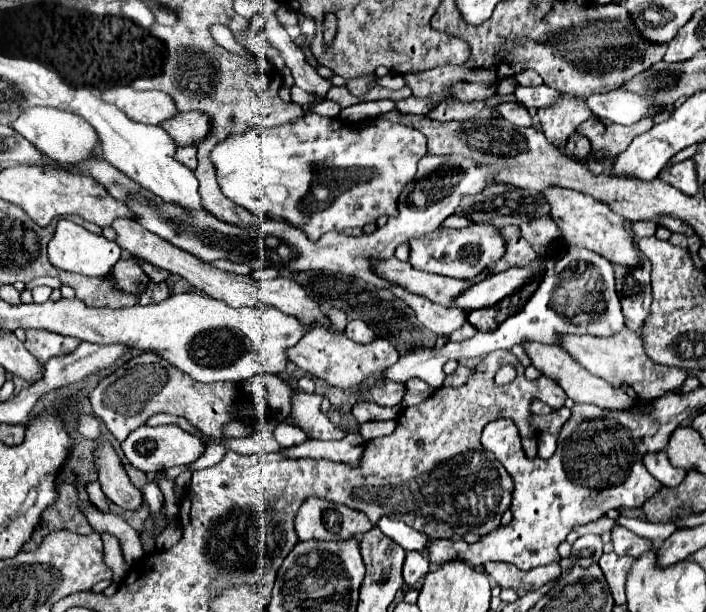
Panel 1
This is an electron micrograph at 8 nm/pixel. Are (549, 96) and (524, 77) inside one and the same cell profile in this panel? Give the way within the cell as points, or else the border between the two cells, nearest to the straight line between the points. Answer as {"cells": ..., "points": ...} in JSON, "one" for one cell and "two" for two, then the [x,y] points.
{"cells":"two","points":[[515,80],[517,80],[517,82],[519,82],[521,86],[526,87],[544,84]]}

